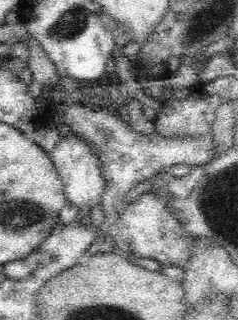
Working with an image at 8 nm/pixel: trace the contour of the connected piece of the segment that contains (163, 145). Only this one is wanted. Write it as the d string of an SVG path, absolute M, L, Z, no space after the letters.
M63 103L59 111L67 119L67 123L71 125L71 129L77 133L77 136L90 142L104 165L105 185L100 201L103 203L103 211L107 214L115 209L115 205L123 206L121 199L125 197L125 193L133 189L140 181L153 178L157 173L167 171L172 165L187 164L191 167L205 165L215 157L216 149L211 131L205 135L197 135L197 137L190 135L163 137L157 132L143 135L141 132L134 131L119 116L111 115L107 110Z

